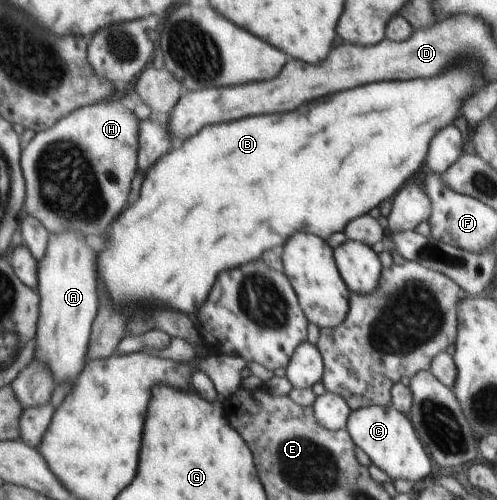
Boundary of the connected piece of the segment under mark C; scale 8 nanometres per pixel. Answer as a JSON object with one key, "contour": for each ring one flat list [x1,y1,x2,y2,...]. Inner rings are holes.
{"contour":[[391,404,368,405,350,411,347,429,354,444,368,456,372,465,384,471,392,481,401,478,414,483,428,476,432,466,410,423]]}

